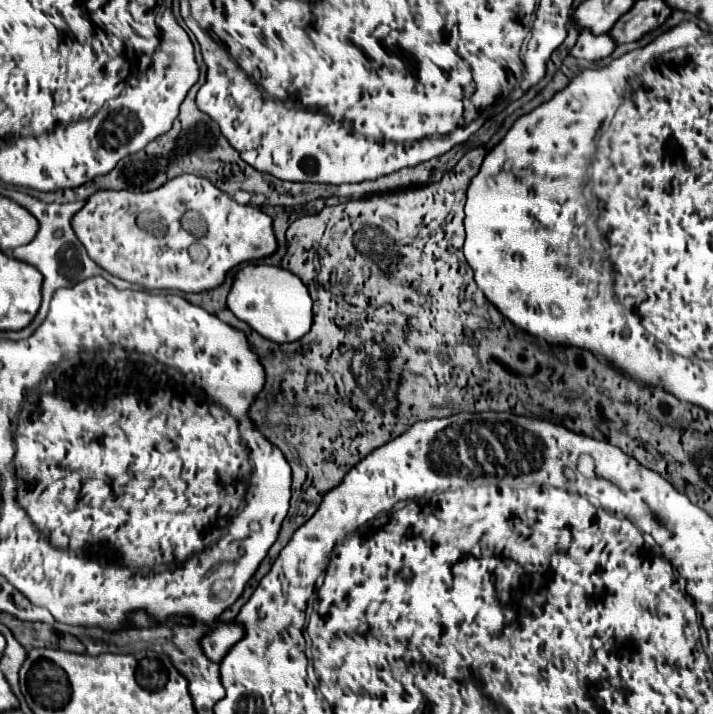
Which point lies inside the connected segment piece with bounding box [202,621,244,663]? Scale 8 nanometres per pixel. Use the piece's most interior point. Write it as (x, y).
(216, 644)

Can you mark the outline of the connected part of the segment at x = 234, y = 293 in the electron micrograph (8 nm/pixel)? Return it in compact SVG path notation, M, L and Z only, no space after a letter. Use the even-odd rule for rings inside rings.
M246 265L236 273L228 295L228 309L254 331L274 343L290 343L304 337L312 327L312 299L306 285L294 273L272 265Z

